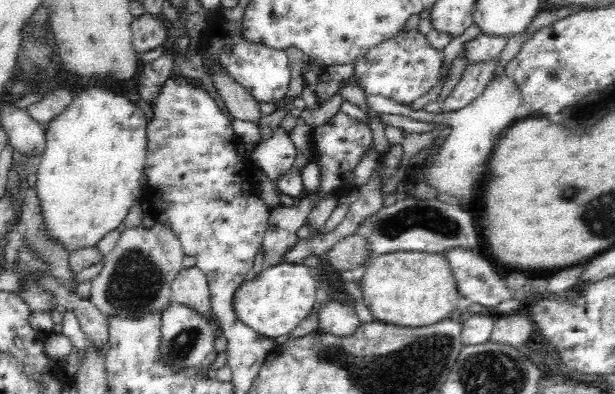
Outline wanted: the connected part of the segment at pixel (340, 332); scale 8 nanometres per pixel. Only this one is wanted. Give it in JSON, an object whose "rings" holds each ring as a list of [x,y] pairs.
{"rings":[[[329,301],[318,310],[318,329],[339,337],[351,335],[361,324],[357,313],[351,306],[337,301]]]}

